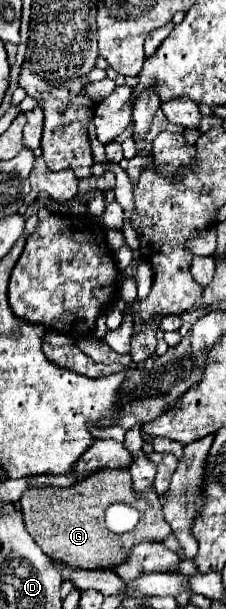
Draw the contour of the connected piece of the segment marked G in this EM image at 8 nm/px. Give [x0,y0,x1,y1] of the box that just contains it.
[22,469,172,569]

